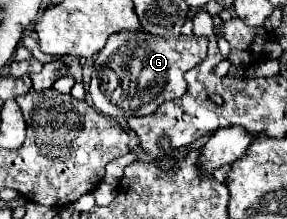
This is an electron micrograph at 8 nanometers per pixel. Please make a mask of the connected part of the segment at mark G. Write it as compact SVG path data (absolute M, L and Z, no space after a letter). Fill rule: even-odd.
M138 31L138 33L120 33L118 37L110 37L110 41L106 43L106 47L102 49L102 53L98 53L98 59L94 61L94 73L92 73L92 81L90 81L90 97L92 103L98 111L102 111L108 117L114 119L128 119L132 115L140 117L140 115L150 115L154 113L164 101L174 99L174 97L182 97L186 93L186 81L184 81L184 73L192 67L196 67L198 63L202 63L206 59L208 53L208 41L204 37L198 35L178 35L178 37L158 37L158 35L150 35L146 31ZM146 89L152 89L152 95L144 95Z

